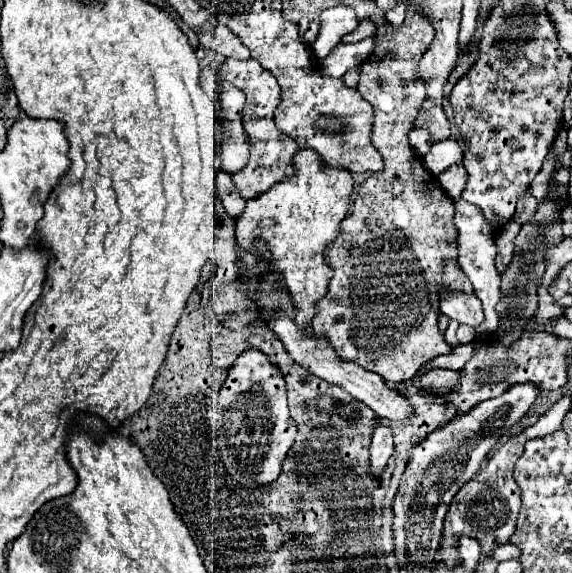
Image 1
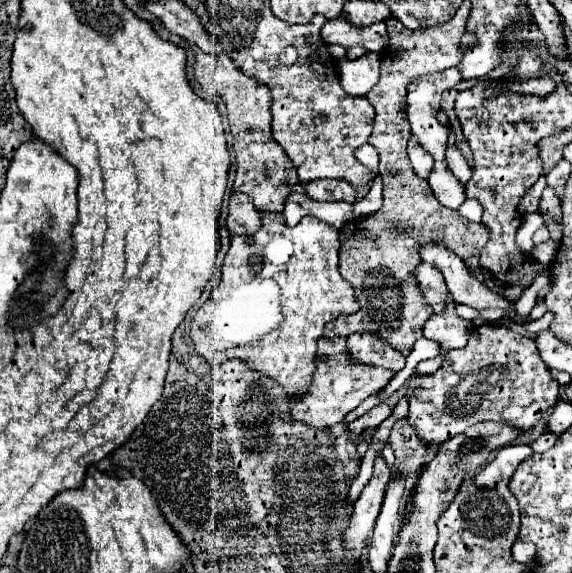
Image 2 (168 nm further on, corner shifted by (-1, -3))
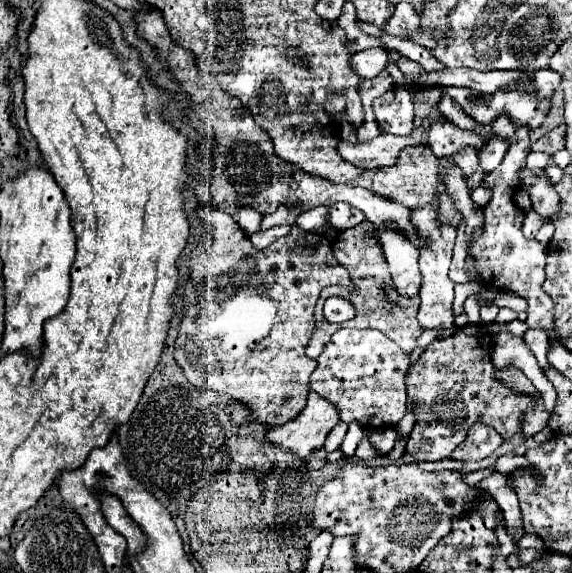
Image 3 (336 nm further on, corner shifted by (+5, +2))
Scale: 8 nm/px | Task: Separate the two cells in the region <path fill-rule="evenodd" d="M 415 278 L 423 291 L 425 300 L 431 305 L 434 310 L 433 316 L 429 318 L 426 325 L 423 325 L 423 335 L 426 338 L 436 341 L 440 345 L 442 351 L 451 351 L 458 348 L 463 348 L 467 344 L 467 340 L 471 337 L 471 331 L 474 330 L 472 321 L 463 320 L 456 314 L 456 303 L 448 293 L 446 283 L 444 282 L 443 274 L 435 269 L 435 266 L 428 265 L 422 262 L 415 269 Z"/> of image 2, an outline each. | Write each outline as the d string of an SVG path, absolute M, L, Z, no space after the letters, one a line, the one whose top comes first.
M421 261L415 269L415 278L434 314L442 314L446 310L449 295L443 274L435 266Z
M448 295L446 310L442 314L434 314L423 325L423 335L436 341L442 351L451 351L463 348L474 330L472 321L463 320L456 314L456 303Z

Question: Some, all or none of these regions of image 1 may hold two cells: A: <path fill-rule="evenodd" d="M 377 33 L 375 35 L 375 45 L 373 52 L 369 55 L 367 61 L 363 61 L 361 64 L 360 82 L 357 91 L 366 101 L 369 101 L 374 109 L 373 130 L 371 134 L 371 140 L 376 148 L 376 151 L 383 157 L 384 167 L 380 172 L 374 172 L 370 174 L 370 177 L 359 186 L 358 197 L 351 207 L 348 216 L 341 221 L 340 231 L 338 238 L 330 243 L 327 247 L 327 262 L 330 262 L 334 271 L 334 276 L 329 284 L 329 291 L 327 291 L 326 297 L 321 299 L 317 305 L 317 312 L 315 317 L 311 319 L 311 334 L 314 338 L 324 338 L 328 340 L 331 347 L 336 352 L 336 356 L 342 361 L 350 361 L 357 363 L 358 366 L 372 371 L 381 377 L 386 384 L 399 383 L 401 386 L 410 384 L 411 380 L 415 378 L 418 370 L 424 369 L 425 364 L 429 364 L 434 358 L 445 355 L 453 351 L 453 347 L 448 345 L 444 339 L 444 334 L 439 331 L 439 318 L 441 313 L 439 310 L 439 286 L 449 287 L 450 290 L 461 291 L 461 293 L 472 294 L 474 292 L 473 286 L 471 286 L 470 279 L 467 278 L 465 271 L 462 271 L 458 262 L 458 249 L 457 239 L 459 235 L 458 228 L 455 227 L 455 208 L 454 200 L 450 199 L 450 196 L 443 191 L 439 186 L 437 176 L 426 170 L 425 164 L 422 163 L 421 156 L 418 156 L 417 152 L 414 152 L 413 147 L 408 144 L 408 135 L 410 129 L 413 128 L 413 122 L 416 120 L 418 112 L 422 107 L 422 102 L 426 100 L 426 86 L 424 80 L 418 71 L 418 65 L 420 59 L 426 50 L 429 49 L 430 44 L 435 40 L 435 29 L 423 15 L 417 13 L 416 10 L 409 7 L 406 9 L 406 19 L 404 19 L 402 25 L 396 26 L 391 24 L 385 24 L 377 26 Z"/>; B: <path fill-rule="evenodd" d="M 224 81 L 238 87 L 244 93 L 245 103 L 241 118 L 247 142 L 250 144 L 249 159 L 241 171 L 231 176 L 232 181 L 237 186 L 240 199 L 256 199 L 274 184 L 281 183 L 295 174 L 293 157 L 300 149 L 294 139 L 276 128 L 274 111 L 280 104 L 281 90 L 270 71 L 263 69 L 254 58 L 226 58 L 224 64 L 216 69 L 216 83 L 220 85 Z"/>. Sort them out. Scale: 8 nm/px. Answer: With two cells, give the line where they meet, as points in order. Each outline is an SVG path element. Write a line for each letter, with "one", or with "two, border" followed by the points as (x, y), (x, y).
A: one
B: one

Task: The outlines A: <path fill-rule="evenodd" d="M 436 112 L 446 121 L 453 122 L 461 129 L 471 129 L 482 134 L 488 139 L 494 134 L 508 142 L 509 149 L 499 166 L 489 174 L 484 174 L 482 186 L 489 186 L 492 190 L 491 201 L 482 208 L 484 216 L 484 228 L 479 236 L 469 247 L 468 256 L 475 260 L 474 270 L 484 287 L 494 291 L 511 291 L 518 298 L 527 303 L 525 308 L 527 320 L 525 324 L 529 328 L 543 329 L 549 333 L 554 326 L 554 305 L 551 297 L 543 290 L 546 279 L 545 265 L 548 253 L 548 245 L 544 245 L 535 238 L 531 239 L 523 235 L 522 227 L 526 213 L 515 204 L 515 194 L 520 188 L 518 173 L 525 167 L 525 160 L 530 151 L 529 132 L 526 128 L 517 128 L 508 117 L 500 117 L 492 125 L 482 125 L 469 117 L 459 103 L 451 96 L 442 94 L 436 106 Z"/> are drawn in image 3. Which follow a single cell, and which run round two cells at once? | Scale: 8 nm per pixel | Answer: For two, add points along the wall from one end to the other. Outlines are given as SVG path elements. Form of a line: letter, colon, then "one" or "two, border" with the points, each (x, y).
A: one

